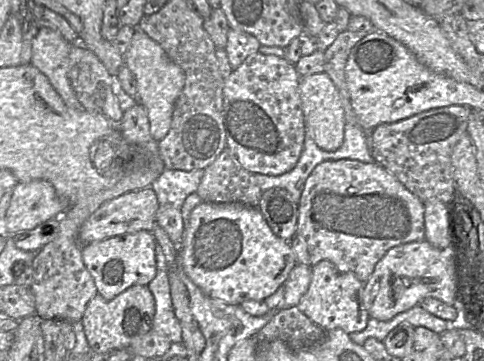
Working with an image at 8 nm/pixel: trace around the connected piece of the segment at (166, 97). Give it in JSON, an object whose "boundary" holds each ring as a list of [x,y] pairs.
{"boundary":[[[138,26],[133,28],[136,28],[136,31],[128,50],[124,53],[124,66],[135,75],[138,90],[137,100],[145,107],[151,136],[158,142],[167,135],[170,129],[175,104],[184,87],[185,74],[156,41]]]}

